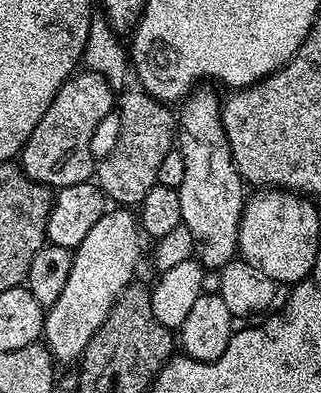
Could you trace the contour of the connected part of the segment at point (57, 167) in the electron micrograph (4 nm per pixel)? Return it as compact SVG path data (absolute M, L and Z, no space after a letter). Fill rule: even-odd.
M75 72L73 77L56 91L52 107L44 111L36 131L28 135L20 154L20 164L26 174L36 183L57 191L64 187L90 181L96 173L96 157L90 154L90 140L102 125L106 116L111 116L116 105L116 93L98 73Z

